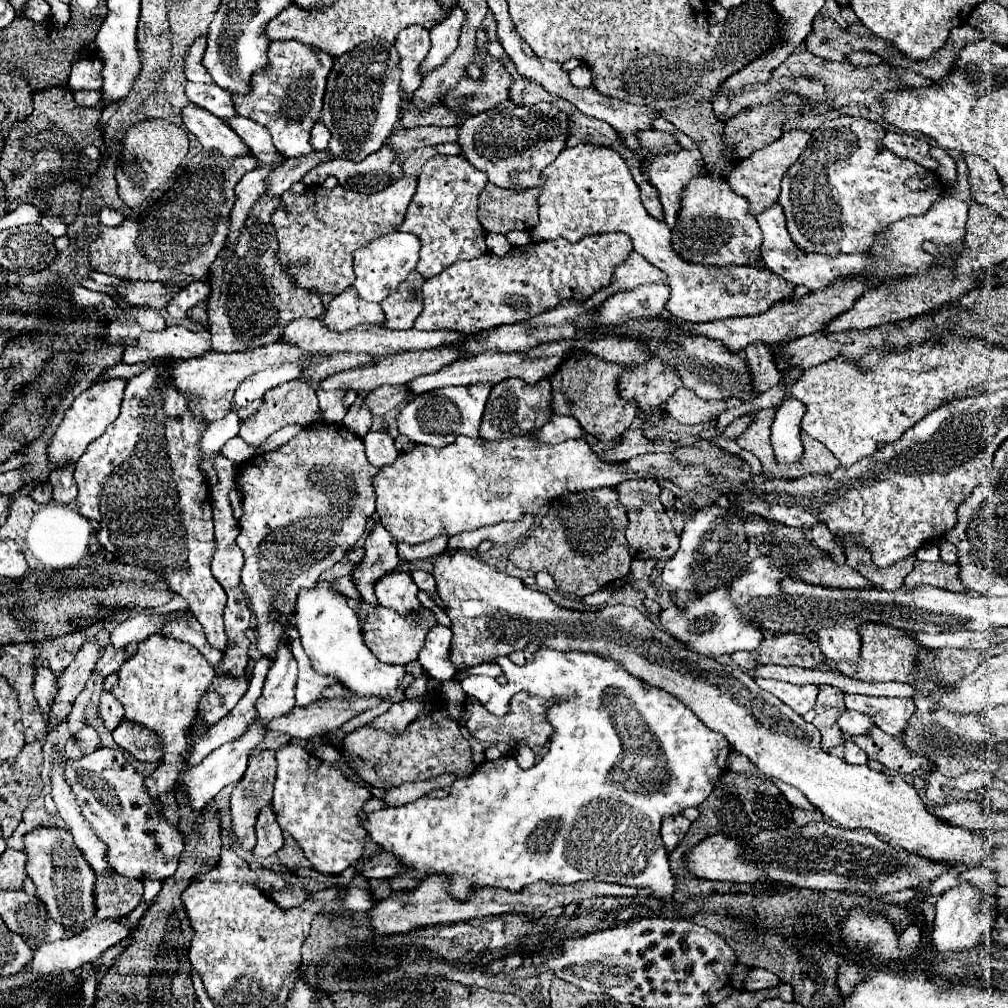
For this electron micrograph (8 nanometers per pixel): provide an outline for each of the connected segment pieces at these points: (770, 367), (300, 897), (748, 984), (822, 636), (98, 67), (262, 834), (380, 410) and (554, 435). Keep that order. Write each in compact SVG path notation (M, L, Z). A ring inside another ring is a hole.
M758 342L758 346L748 346L748 350L744 352L746 352L746 360L752 364L756 390L766 392L768 388L780 382L780 372L776 368L776 356L772 346L764 346L764 342L762 344Z
M284 886L282 890L274 890L274 892L270 894L270 898L272 898L278 906L292 908L292 906L300 906L300 904L308 898L308 892L298 890L298 888L294 888L294 886Z
M750 968L748 970L748 978L744 978L744 990L750 990L750 992L756 992L756 990L764 990L764 988L770 988L770 986L776 986L780 984L780 978L774 976L772 972L768 970L760 970L760 968Z
M832 626L820 630L818 646L822 654L832 662L858 662L860 658L860 634L856 630L848 630L848 626Z
M98 58L80 60L72 66L68 88L78 90L100 90L102 86L102 62Z
M272 806L260 810L256 820L256 836L258 836L258 844L252 850L256 856L270 856L282 846L282 828L276 822L276 814Z
M382 386L380 390L374 390L374 392L366 394L364 402L374 416L382 416L408 398L410 398L408 388L404 388L404 386Z
M552 416L548 424L544 424L540 430L536 430L536 436L544 444L558 444L568 438L584 438L584 430L576 424L574 418L568 416Z

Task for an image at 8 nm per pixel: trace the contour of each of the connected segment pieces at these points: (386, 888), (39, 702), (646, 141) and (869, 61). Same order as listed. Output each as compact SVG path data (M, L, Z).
M372 878L370 880L370 892L374 896L374 900L382 900L382 898L390 898L392 890L390 890L390 880L386 878Z
M32 666L34 668L34 696L36 696L36 706L38 712L44 720L44 724L50 722L50 710L54 704L54 698L58 694L58 678L50 670L50 666Z
M648 130L648 132L640 132L638 134L640 140L642 140L642 150L640 154L642 156L648 156L648 154L658 154L664 150L664 146L676 142L676 138L668 132L660 132L660 130Z
M868 51L852 52L852 54L848 55L847 60L854 66L872 66L882 62L878 56L870 54Z

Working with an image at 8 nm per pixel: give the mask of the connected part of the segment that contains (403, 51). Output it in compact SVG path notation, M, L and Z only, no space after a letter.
M406 26L398 32L394 46L400 54L400 88L404 90L404 94L412 96L422 84L420 64L430 50L430 30L424 30L424 26Z

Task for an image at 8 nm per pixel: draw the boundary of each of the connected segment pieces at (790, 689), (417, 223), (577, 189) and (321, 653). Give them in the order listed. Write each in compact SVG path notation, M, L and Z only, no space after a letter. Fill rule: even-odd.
M756 678L756 682L776 694L784 704L788 704L792 710L796 710L800 716L804 712L808 712L816 700L816 692L818 688L816 686L796 686L796 684L790 684L790 682L782 682L782 680L766 680L766 678Z
M434 156L422 166L418 188L406 210L400 232L420 236L422 250L416 270L424 278L440 274L448 264L472 260L486 252L484 230L476 218L478 196L486 186L486 174L476 170L464 156Z
M578 144L576 148L564 148L556 162L544 170L544 186L542 194L538 198L540 206L540 222L538 226L530 232L532 240L554 240L554 238L566 238L568 242L578 242L584 236L592 234L604 234L604 232L624 232L632 238L634 250L644 256L650 264L660 268L668 276L668 286L672 288L670 300L666 302L666 310L676 316L678 320L684 322L714 322L714 320L724 320L724 318L734 318L734 316L754 316L766 312L772 304L780 300L792 298L794 286L790 282L784 282L778 274L772 274L768 268L762 266L746 266L746 272L740 268L714 268L714 266L696 266L684 262L670 244L670 228L666 222L654 220L646 208L640 202L638 186L622 160L622 156L612 150L610 146L598 146L598 144ZM724 280L732 280L732 290Z
M318 580L316 586L300 590L294 608L294 618L302 646L312 662L312 668L318 674L334 674L342 682L342 686L350 688L356 694L380 694L394 702L404 700L404 692L398 688L398 682L404 676L406 668L380 662L368 650L368 646L364 646L360 620L356 612L348 606L348 598L342 592L334 590L334 580Z

